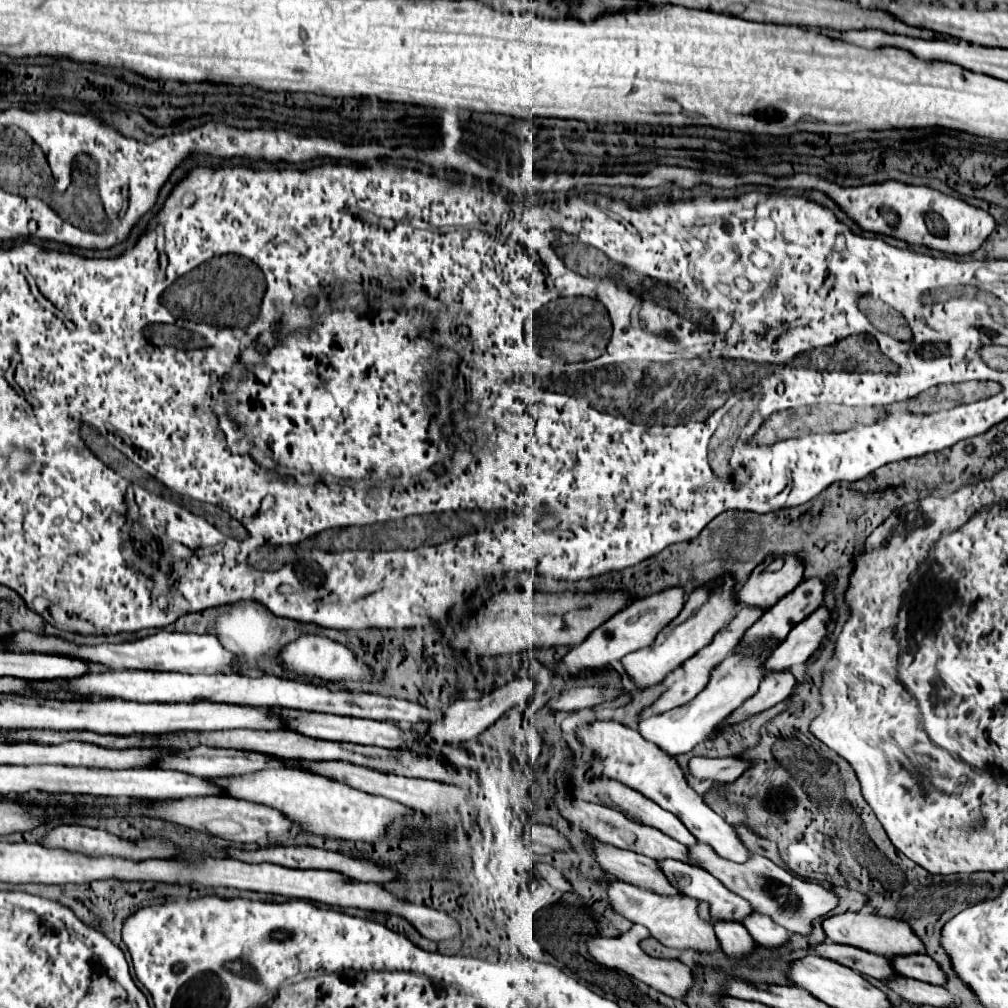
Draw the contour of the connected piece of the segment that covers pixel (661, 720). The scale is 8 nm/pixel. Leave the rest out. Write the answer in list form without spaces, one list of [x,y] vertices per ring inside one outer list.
[[[765,655],[759,657],[759,661],[751,661],[751,665],[735,665],[735,661],[731,661],[727,657],[723,663],[719,663],[711,671],[711,679],[709,679],[707,687],[693,701],[689,701],[687,705],[683,705],[679,709],[671,709],[663,715],[643,717],[639,723],[639,735],[645,741],[655,743],[669,757],[689,753],[697,743],[703,741],[703,737],[707,737],[707,733],[711,733],[711,729],[723,717],[727,717],[727,713],[731,709],[737,709],[739,703],[743,703],[747,697],[757,693],[761,677],[765,675],[763,661],[765,661]]]

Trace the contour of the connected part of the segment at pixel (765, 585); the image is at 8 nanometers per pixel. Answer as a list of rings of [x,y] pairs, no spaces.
[[[781,557],[775,561],[763,561],[755,567],[745,585],[735,593],[737,605],[771,609],[779,597],[791,593],[803,579],[803,565],[795,557]]]

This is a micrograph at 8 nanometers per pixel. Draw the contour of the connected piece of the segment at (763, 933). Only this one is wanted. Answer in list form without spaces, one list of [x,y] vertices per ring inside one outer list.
[[[751,911],[751,913],[745,917],[743,925],[745,925],[745,929],[749,931],[749,935],[751,935],[757,943],[761,943],[761,945],[765,945],[765,947],[769,947],[769,949],[781,947],[781,945],[787,941],[787,937],[789,937],[785,927],[781,927],[781,925],[775,923],[769,915],[763,915],[763,913],[759,913],[759,911]]]

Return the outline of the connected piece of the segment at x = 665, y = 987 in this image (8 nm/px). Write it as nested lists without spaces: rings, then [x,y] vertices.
[[[633,925],[621,937],[613,937],[613,939],[607,939],[607,937],[589,937],[587,939],[587,951],[589,951],[589,955],[597,963],[601,963],[605,967],[611,967],[611,969],[617,969],[617,971],[625,971],[633,979],[643,981],[643,983],[647,983],[647,985],[655,987],[657,991],[663,991],[663,993],[667,993],[671,997],[683,997],[685,991],[693,985],[693,981],[691,981],[691,969],[687,965],[683,965],[681,961],[677,961],[677,959],[655,959],[655,957],[649,957],[647,953],[641,953],[639,941],[647,939],[647,937],[651,937],[651,933],[649,933],[647,927]]]

